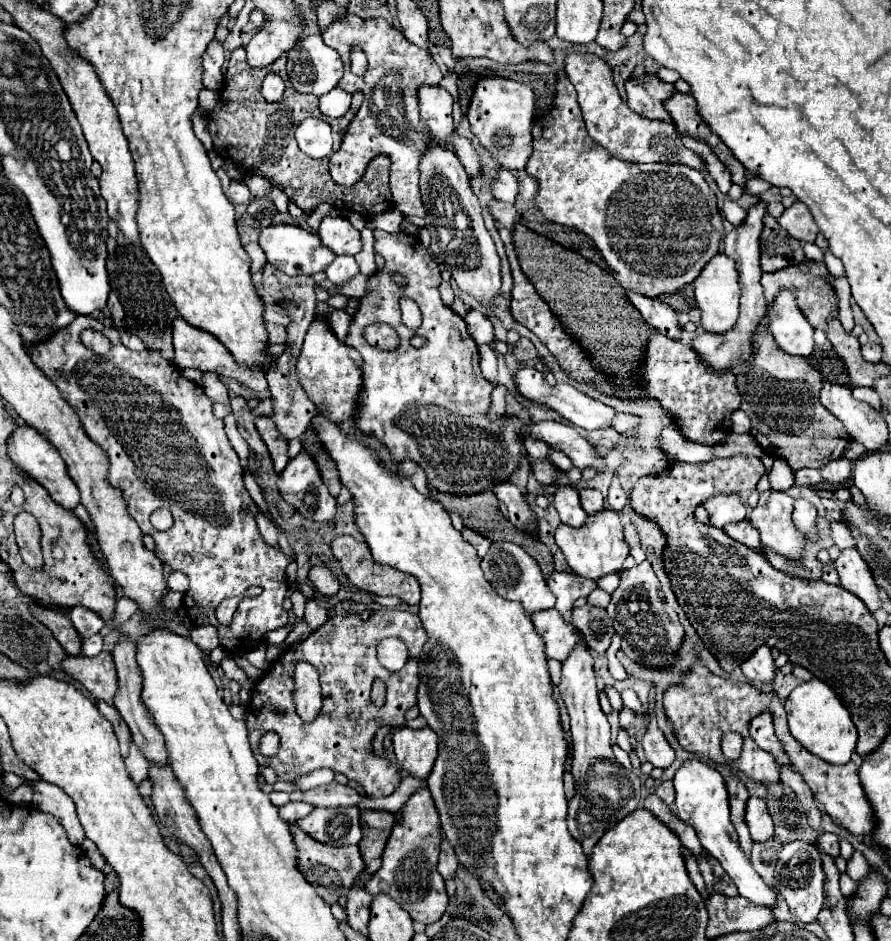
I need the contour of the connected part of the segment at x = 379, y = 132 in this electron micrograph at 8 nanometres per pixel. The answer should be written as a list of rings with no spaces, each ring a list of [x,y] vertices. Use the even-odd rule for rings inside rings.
[[[348,13],[344,19],[334,21],[322,35],[324,43],[338,51],[344,63],[344,77],[338,87],[348,93],[362,91],[364,103],[350,121],[340,149],[330,159],[330,177],[334,183],[352,187],[362,179],[368,163],[376,155],[390,157],[390,187],[396,209],[406,217],[424,217],[424,205],[420,201],[420,161],[426,153],[428,127],[420,119],[418,109],[418,89],[422,85],[438,85],[442,81],[442,71],[432,55],[410,43],[398,29],[394,29],[386,19],[360,19]],[[360,45],[368,57],[366,75],[358,77],[350,71],[350,47]]]

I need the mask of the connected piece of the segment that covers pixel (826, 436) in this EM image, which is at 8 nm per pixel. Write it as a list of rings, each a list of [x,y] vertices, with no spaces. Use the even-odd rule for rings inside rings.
[[[764,323],[756,329],[754,355],[744,379],[736,379],[736,385],[744,399],[744,413],[752,419],[750,435],[768,455],[782,457],[792,471],[800,471],[804,467],[820,469],[844,455],[848,431],[818,401],[818,393],[822,389],[820,373],[804,357],[784,353],[776,345],[770,327]]]

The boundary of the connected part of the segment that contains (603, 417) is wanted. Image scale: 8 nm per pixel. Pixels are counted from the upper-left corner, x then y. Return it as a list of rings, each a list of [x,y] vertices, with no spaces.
[[[522,367],[516,371],[514,375],[514,385],[516,385],[516,391],[530,403],[542,403],[546,407],[550,407],[552,411],[556,411],[564,421],[576,425],[576,427],[582,427],[586,431],[594,431],[594,429],[600,429],[600,431],[610,431],[610,423],[612,419],[616,417],[616,411],[612,407],[606,407],[604,403],[584,395],[582,391],[578,391],[576,387],[572,385],[566,385],[566,383],[556,383],[556,385],[550,385],[544,375],[534,369],[534,367]]]

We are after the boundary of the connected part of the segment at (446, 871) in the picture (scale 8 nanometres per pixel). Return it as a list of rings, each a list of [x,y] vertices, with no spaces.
[[[442,833],[442,851],[440,851],[440,863],[438,863],[438,873],[442,877],[452,877],[456,873],[456,867],[458,867],[458,859],[454,855],[454,849],[452,845],[446,841],[444,833]]]

